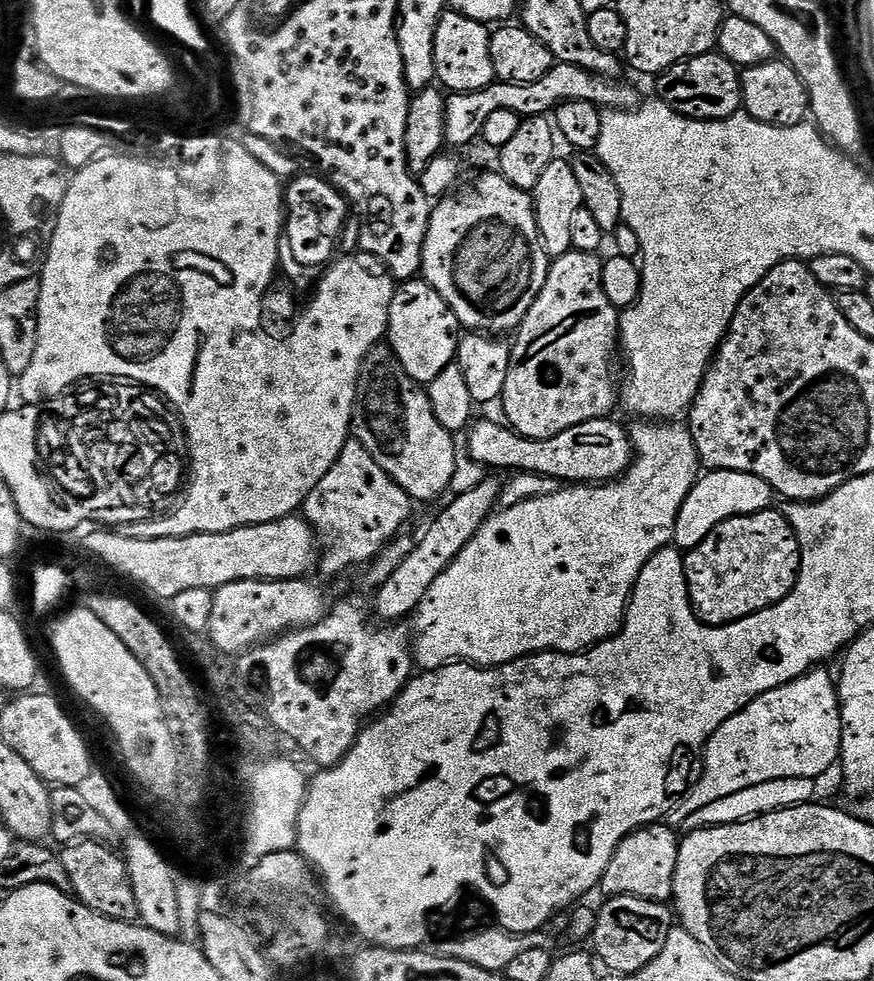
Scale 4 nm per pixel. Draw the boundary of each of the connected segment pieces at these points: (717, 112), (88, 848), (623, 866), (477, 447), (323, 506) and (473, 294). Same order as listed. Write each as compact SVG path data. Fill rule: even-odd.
M713 50L701 56L691 56L659 73L655 77L655 95L679 116L691 120L725 120L742 108L740 73L741 69Z
M89 838L73 842L59 853L60 864L68 875L68 888L74 893L75 899L99 916L107 916L109 920L135 921L136 903L128 868L117 853L115 856L110 849L103 848L100 844L103 843Z
M657 822L631 832L614 850L614 858L610 858L610 866L606 866L600 879L599 891L604 891L603 895L608 898L637 896L643 900L667 901L672 890L672 872L676 869L679 849L677 833L667 823Z
M612 418L582 422L578 426L570 426L570 430L562 430L562 434L554 434L554 438L545 440L531 440L520 436L503 423L500 425L492 420L479 420L477 419L467 429L466 454L485 470L512 468L513 473L531 472L571 486L573 484L607 484L608 481L616 480L623 475L631 463L629 429L615 424L615 419Z
M349 438L342 446L334 466L310 490L302 509L303 519L312 529L322 555L318 568L324 572L344 572L355 564L367 565L376 555L401 535L404 523L412 516L414 502L370 458L366 446Z
M496 170L482 173L469 192L456 195L449 194L435 201L422 246L422 279L442 294L446 306L454 310L461 329L472 334L491 334L496 338L503 337L503 332L515 333L534 298L538 298L542 286L546 286L550 263L544 245L540 243L532 197Z

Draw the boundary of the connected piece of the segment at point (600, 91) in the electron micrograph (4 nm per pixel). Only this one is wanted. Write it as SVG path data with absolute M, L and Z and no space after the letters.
M553 63L552 69L538 82L525 84L505 84L493 82L488 88L477 92L457 92L449 95L444 102L444 143L448 148L464 148L467 144L480 140L480 131L486 118L494 114L494 110L514 110L521 118L543 116L551 113L566 100L594 104L600 110L614 112L630 112L640 107L642 96L639 96L630 85L620 80L608 80L605 76L596 76L593 72L582 70L578 66Z

